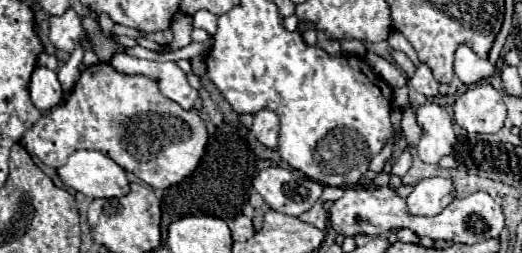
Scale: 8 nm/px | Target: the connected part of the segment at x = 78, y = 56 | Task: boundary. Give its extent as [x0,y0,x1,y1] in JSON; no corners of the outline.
[57,39,89,93]

